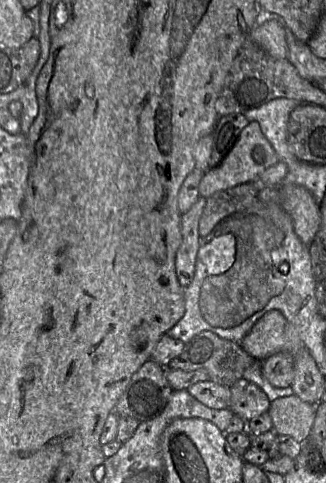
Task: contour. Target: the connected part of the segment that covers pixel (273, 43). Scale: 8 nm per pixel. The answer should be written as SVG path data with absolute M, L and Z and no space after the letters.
M269 20L262 25L254 27L249 37L251 40L277 59L288 59L288 46L286 31L276 20Z

